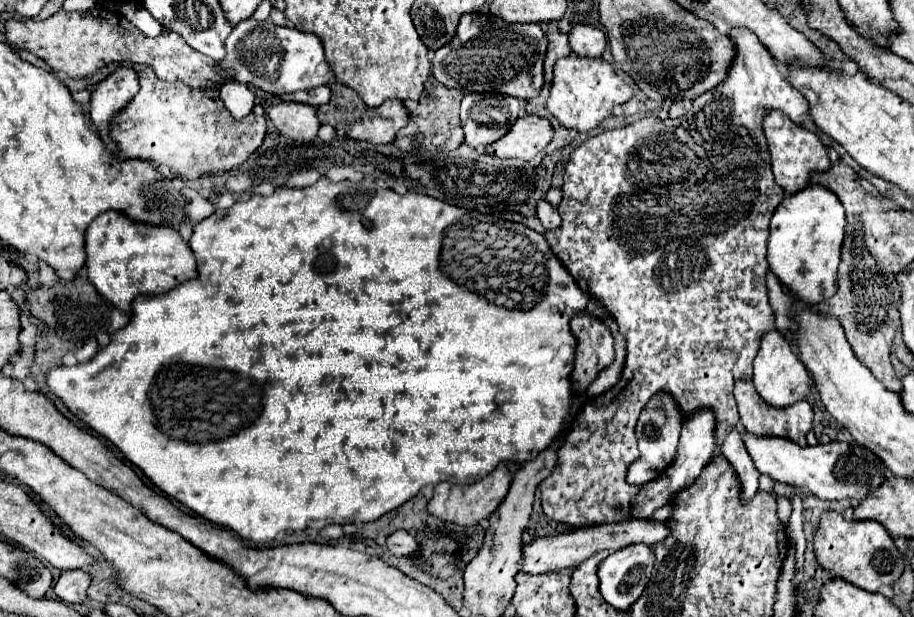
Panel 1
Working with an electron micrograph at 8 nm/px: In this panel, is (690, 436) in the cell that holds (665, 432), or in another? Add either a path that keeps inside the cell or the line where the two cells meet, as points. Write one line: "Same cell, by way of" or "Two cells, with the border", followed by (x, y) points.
Two cells, with the border (639, 487), (658, 478), (659, 474), (662, 474), (663, 470), (666, 470), (667, 466), (670, 466), (671, 462), (675, 459), (684, 419)

